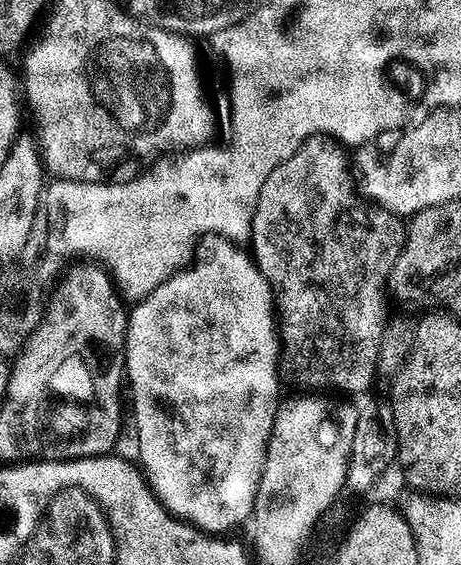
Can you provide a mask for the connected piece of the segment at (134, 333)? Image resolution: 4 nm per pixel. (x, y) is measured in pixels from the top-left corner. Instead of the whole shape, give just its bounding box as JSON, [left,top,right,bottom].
[123,234,282,534]

